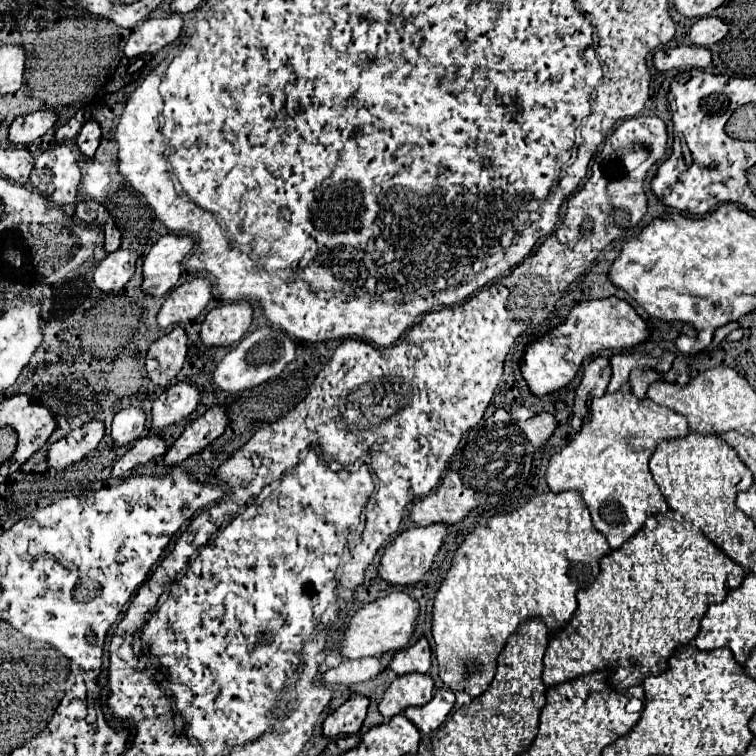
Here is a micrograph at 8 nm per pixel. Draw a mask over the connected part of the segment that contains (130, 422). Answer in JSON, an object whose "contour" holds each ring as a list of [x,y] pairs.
{"contour":[[[125,408],[115,414],[111,424],[111,440],[117,446],[135,442],[145,430],[145,414],[141,408]]]}

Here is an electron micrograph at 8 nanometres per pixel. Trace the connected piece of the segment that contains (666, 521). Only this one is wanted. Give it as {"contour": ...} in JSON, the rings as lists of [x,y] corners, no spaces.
{"contour":[[[667,510],[665,514],[657,514],[657,516],[647,518],[645,526],[633,538],[629,538],[621,548],[617,548],[611,554],[607,554],[605,558],[601,558],[601,572],[599,572],[599,576],[595,578],[595,582],[587,590],[581,590],[577,594],[577,604],[579,606],[577,606],[573,618],[569,620],[565,630],[561,630],[557,636],[551,636],[549,646],[545,650],[545,658],[543,658],[543,664],[545,664],[543,684],[545,684],[545,688],[549,690],[551,686],[557,686],[557,684],[563,684],[563,682],[571,682],[571,680],[577,680],[579,676],[593,674],[593,672],[603,672],[603,670],[607,670],[607,686],[613,688],[613,690],[621,690],[623,692],[623,690],[629,690],[633,686],[641,686],[645,676],[649,676],[649,674],[657,676],[657,674],[667,670],[671,654],[675,654],[677,648],[687,646],[697,636],[699,622],[705,616],[707,608],[711,604],[715,604],[715,602],[721,602],[731,590],[739,588],[741,582],[745,580],[745,576],[747,576],[747,572],[739,564],[735,564],[731,558],[727,558],[727,554],[721,548],[717,548],[713,542],[709,542],[709,538],[699,528],[695,528],[691,522],[687,522],[681,514],[677,514],[673,510]]]}

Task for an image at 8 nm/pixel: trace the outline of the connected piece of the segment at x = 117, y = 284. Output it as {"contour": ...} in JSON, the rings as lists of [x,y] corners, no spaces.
{"contour":[[[115,250],[97,264],[95,286],[101,292],[119,292],[135,272],[137,254],[129,250]]]}

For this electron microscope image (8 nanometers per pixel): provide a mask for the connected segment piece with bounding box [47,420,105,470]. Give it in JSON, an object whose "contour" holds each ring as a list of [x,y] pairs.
{"contour":[[[97,420],[85,424],[79,430],[69,432],[59,442],[49,446],[49,452],[47,452],[49,468],[63,470],[63,468],[83,460],[89,452],[93,452],[97,448],[97,444],[103,438],[103,432],[105,432],[105,426]]]}

